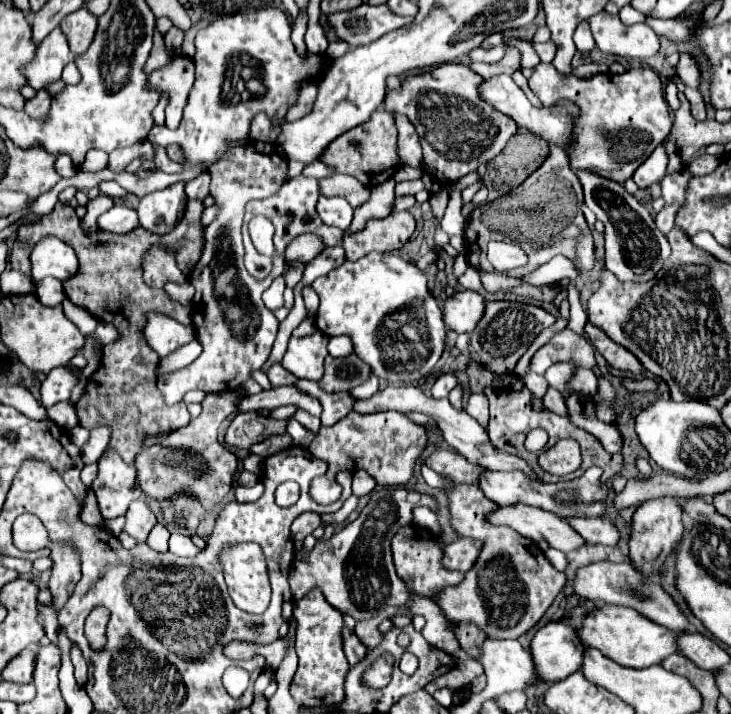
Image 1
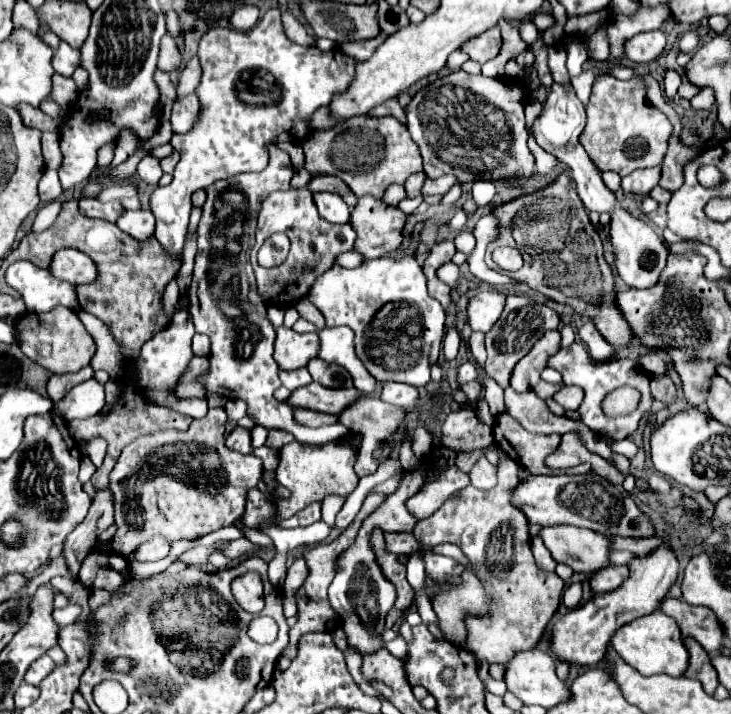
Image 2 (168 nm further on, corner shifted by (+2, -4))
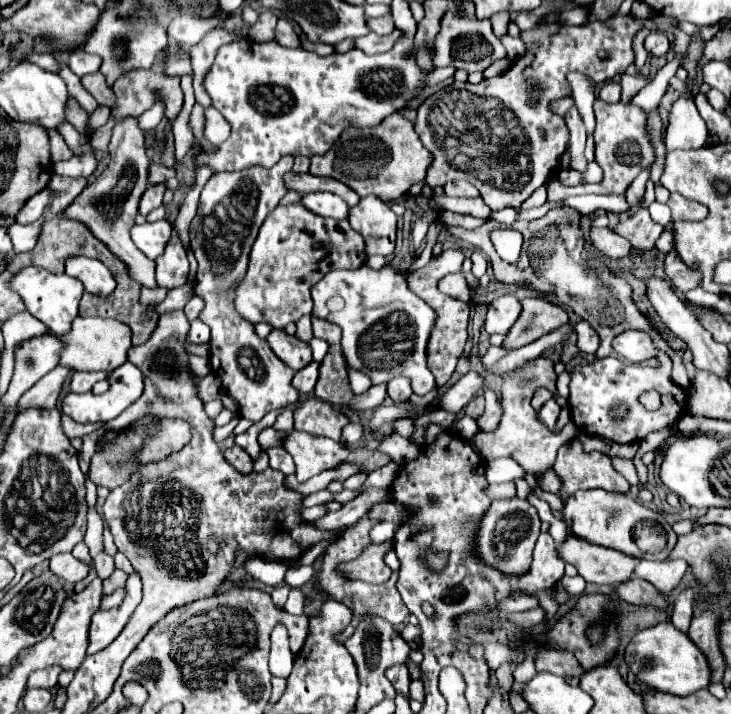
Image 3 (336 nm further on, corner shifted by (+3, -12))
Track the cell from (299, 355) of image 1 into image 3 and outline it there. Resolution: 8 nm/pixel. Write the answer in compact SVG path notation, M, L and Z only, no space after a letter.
M273 330L267 336L267 342L271 346L271 350L277 354L277 358L281 362L285 362L289 368L293 368L295 372L305 368L309 364L311 358L311 346L307 342L301 342L295 336L289 336L285 330Z

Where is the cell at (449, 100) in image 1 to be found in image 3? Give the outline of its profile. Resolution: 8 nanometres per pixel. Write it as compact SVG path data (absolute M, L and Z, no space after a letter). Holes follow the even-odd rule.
M617 14L605 22L585 26L539 24L535 30L521 34L527 50L503 76L485 78L479 84L453 82L445 88L445 94L443 90L431 94L417 108L413 122L419 140L433 154L425 184L439 188L447 180L467 180L481 192L493 212L521 206L553 170L557 172L559 156L567 148L569 130L565 120L549 112L551 100L571 94L567 72L583 72L595 84L623 74L635 60L633 38L643 28L643 20L633 14ZM599 50L611 54L601 58ZM529 80L535 80L539 88L535 104L529 102ZM539 128L545 130L545 138L539 136Z

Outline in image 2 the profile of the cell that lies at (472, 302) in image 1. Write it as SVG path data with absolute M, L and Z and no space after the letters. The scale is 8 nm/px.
M482 290L470 298L468 304L468 322L472 330L488 332L498 316L502 314L502 308L506 304L506 294L496 290Z

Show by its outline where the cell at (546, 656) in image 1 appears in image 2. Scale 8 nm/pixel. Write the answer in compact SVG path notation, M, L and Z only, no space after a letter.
M668 546L656 548L648 558L632 560L630 576L618 590L596 594L592 600L570 610L556 622L552 634L552 650L556 658L580 666L596 666L606 654L610 636L618 628L622 628L622 624L628 624L638 616L654 612L662 602L662 598L666 596L666 592L670 590L670 586L676 582L676 578L678 578L678 558L674 550Z

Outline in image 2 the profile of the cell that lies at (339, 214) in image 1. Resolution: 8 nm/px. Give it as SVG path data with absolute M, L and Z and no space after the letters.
M316 192L314 194L314 202L318 206L318 212L322 218L326 218L328 222L334 224L344 224L350 220L350 208L346 206L346 202L332 192Z

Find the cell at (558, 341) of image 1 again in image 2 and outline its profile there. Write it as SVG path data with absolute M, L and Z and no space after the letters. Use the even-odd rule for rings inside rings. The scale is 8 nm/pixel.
M574 342L568 348L561 347L554 356L551 356L548 360L548 367L552 367L561 373L562 378L564 378L564 384L568 384L568 386L580 386L584 390L584 402L580 404L578 414L580 414L580 420L584 420L584 424L590 426L590 428L594 428L596 432L604 432L604 434L612 436L614 440L622 440L622 438L628 438L638 428L640 420L650 414L650 408L652 408L650 372L646 372L642 366L630 366L628 362L624 362L620 358L612 358L608 362L600 362L598 364L598 362L594 362L590 358L590 354L588 354L588 350L586 350L584 344ZM620 386L632 386L632 388L640 390L640 394L642 394L640 406L630 416L608 418L602 412L602 400L604 400L606 394L610 394L612 390L616 390Z

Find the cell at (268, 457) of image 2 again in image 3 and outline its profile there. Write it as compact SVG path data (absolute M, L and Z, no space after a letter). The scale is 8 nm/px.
M281 446L269 448L267 454L269 454L269 466L271 466L273 470L279 470L279 472L283 472L283 474L293 474L293 472L295 472L291 456L289 456Z

